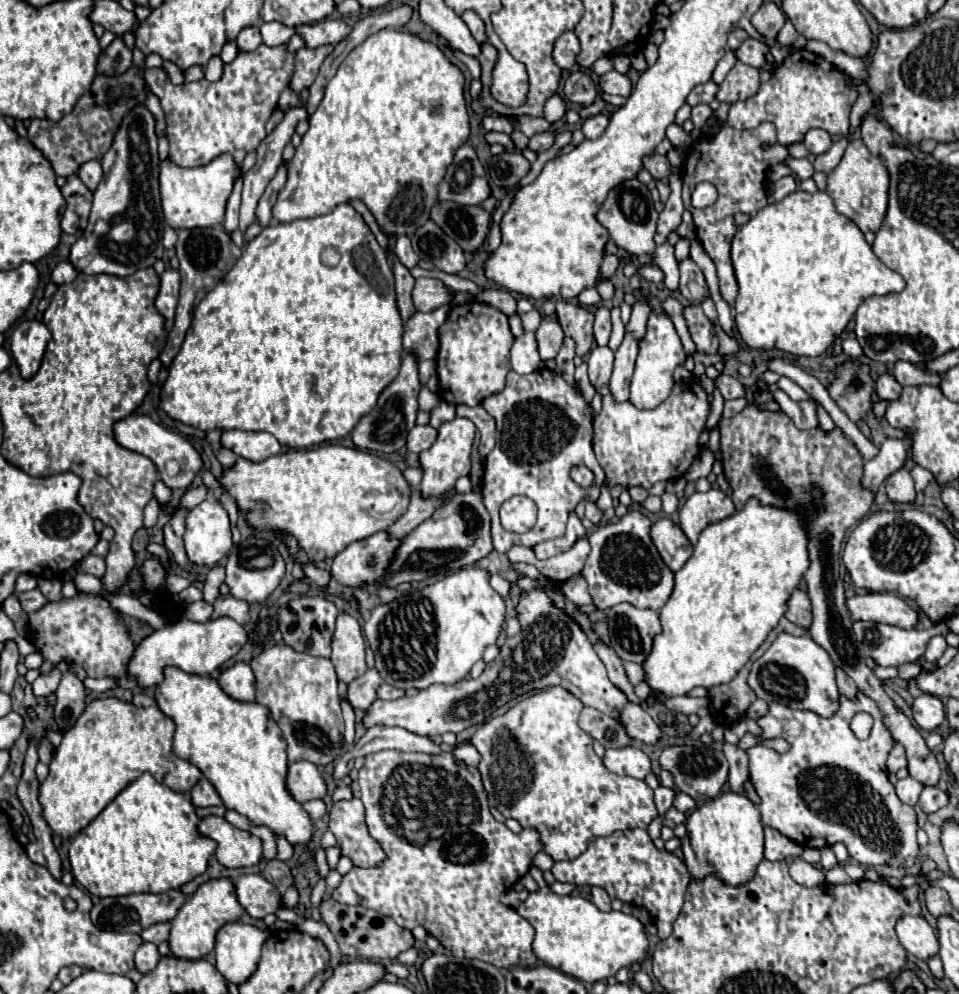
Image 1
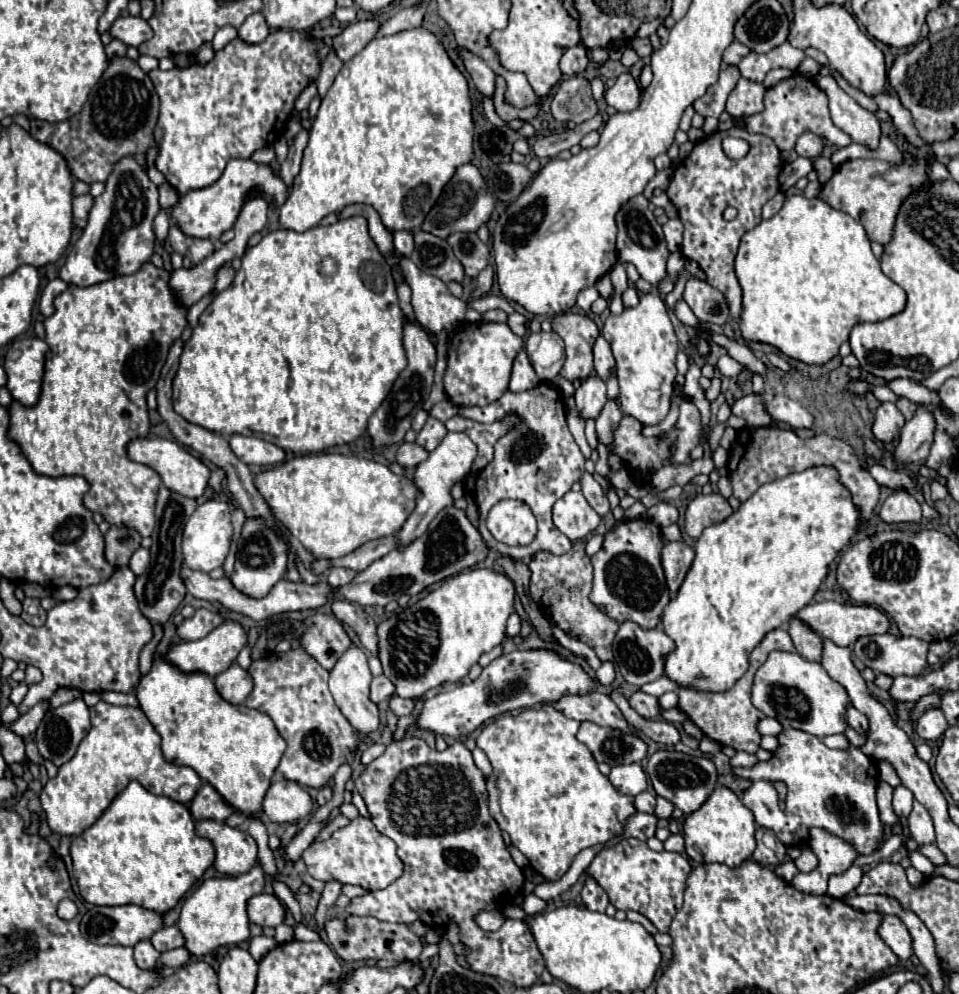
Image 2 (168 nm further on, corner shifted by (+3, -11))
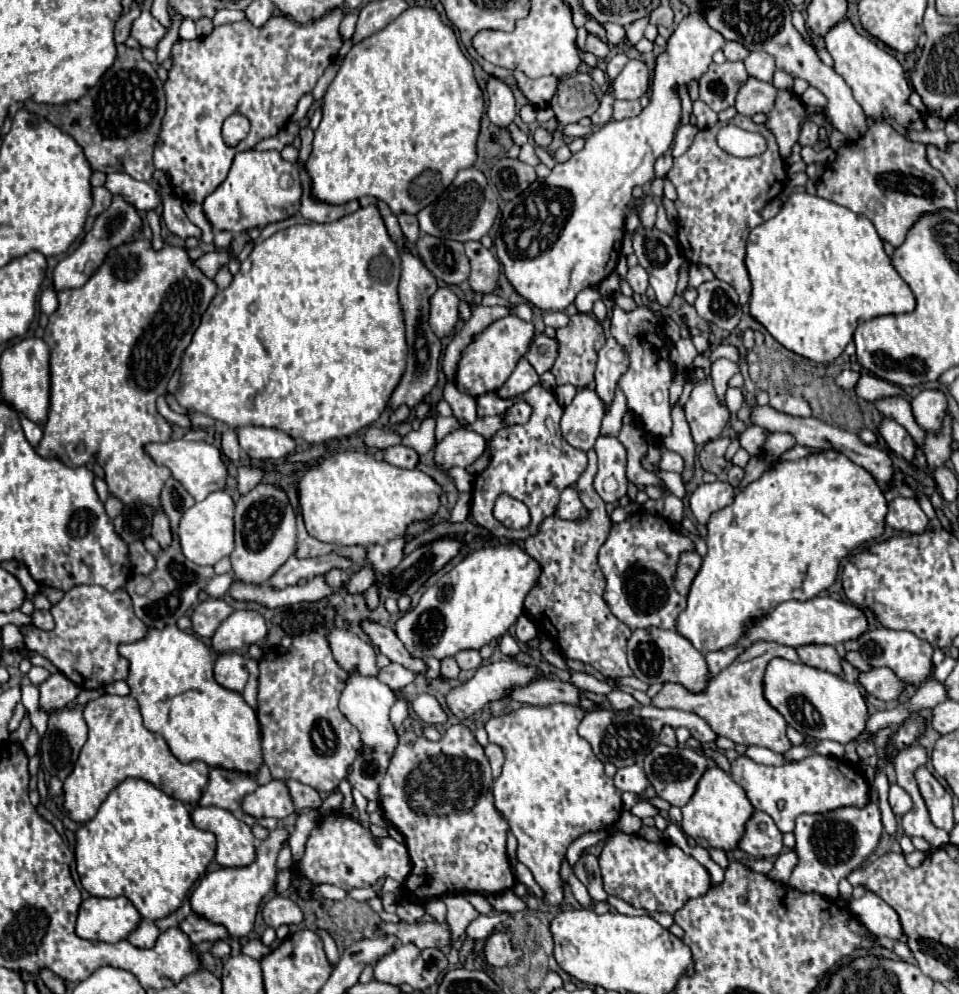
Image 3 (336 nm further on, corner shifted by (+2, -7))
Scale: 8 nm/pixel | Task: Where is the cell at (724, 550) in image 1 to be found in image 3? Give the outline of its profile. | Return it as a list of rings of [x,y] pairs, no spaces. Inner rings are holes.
[[[840,451],[808,455],[800,461],[782,461],[768,469],[758,481],[750,483],[736,495],[730,507],[716,511],[708,521],[708,553],[692,581],[688,605],[676,619],[676,631],[684,635],[700,653],[722,651],[738,645],[748,625],[776,609],[780,603],[796,599],[808,601],[828,589],[838,575],[838,567],[852,549],[884,531],[888,505],[874,477],[860,465],[852,463]]]

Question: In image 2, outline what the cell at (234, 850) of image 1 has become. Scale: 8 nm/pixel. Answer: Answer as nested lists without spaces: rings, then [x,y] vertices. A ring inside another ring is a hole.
[[[203,819],[195,823],[195,833],[213,843],[217,853],[213,865],[223,875],[243,875],[257,861],[255,839],[237,827],[229,827],[223,821]]]

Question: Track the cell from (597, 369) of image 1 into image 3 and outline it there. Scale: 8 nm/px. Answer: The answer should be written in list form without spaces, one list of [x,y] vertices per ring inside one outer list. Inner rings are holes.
[[[578,389],[574,401],[564,409],[562,415],[562,435],[564,439],[582,451],[594,447],[596,437],[600,435],[602,417],[606,413],[606,403],[598,397],[594,389]]]

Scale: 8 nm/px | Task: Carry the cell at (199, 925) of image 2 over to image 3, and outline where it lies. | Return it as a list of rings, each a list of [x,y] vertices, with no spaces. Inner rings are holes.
[[[274,829],[274,831],[270,831],[270,837],[264,839],[260,843],[260,847],[256,849],[256,861],[252,865],[224,867],[224,869],[206,873],[198,881],[194,893],[190,895],[192,913],[208,919],[210,923],[224,925],[230,937],[236,937],[236,939],[246,937],[254,927],[254,919],[256,919],[262,899],[266,897],[266,893],[272,889],[272,885],[276,881],[276,857],[280,853],[282,841],[286,841],[286,839],[288,839],[286,829]]]

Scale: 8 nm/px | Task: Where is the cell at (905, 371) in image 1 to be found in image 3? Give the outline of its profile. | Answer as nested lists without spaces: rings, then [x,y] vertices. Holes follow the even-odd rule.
[[[848,369],[848,371],[842,371],[842,373],[836,377],[836,383],[838,383],[842,389],[854,391],[854,387],[856,387],[858,379],[860,379],[860,373],[858,373],[858,371],[852,371],[852,369]]]

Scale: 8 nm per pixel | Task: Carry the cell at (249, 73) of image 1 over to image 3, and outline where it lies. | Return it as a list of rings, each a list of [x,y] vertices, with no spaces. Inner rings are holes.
[[[334,9],[328,15],[310,21],[306,25],[294,23],[288,17],[272,17],[262,29],[256,29],[248,19],[238,23],[216,27],[208,37],[196,41],[178,39],[172,47],[172,69],[164,81],[166,91],[166,113],[160,127],[160,137],[154,147],[154,167],[170,177],[174,193],[184,201],[202,203],[202,199],[212,193],[228,175],[232,159],[236,153],[252,149],[262,139],[278,135],[296,111],[296,103],[302,95],[310,93],[334,61],[342,39],[338,35],[338,25],[342,21],[342,9]],[[240,113],[246,115],[252,129],[236,147],[228,147],[220,135],[226,117]]]

